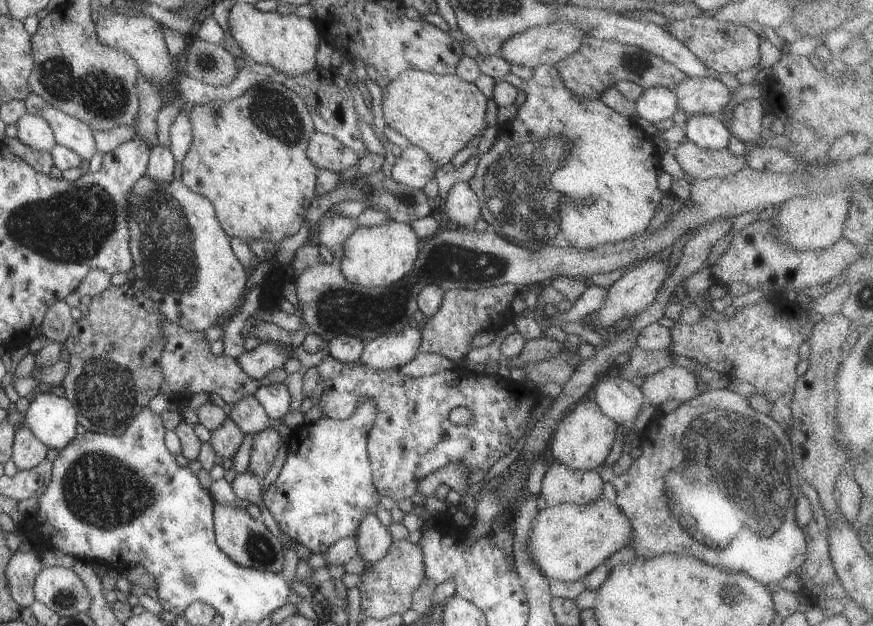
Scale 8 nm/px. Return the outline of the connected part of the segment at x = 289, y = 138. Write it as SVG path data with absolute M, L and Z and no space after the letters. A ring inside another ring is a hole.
M267 82L267 84L258 84L256 88L251 90L245 90L243 94L239 95L239 98L233 98L233 100L227 100L227 102L219 102L217 100L207 102L207 104L193 105L189 114L189 122L191 122L191 144L187 153L183 156L181 162L181 184L187 186L193 194L199 194L203 198L207 198L213 206L216 214L217 221L220 228L225 232L228 238L237 237L241 241L249 244L250 240L260 240L268 244L271 248L279 244L284 238L290 237L299 230L301 224L303 224L306 210L311 204L314 196L317 194L317 182L316 175L318 169L307 159L306 147L308 139L314 132L311 116L303 104L303 100L295 94L295 92L285 88L283 84L277 84L277 82Z

